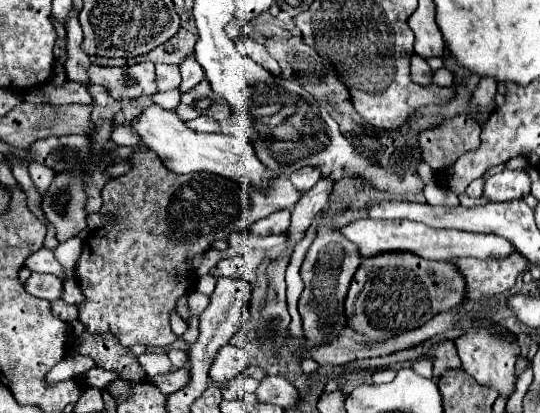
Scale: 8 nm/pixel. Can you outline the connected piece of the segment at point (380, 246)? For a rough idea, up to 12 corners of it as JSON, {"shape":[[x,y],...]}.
{"shape":[[358,219],[338,231],[362,257],[410,251],[430,261],[506,257],[496,235]]}

